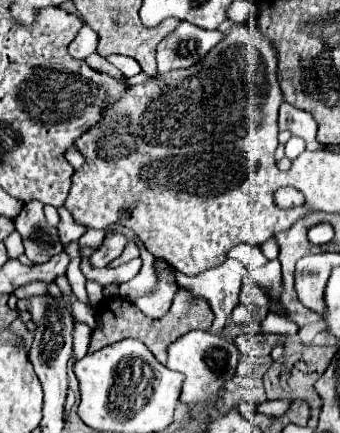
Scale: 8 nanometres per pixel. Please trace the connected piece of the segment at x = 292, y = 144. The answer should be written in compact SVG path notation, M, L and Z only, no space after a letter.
M291 137L285 146L285 155L288 159L293 160L297 158L306 148L303 139L298 137Z

